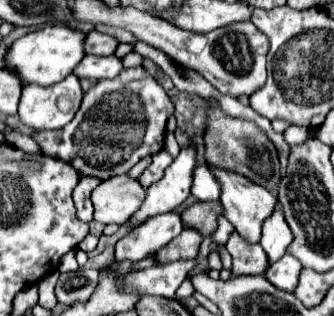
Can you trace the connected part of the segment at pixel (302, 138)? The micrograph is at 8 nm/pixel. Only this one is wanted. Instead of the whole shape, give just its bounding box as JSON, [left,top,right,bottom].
[284,126,308,146]

